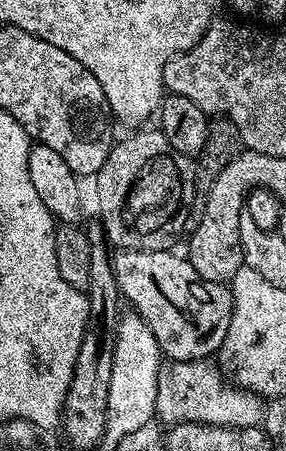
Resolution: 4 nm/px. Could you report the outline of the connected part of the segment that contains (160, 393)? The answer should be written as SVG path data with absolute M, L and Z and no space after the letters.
M206 360L193 362L173 361L164 364L158 375L156 416L167 422L205 423L216 427L256 427L263 420L263 405L249 391L225 385L225 381L213 363Z

